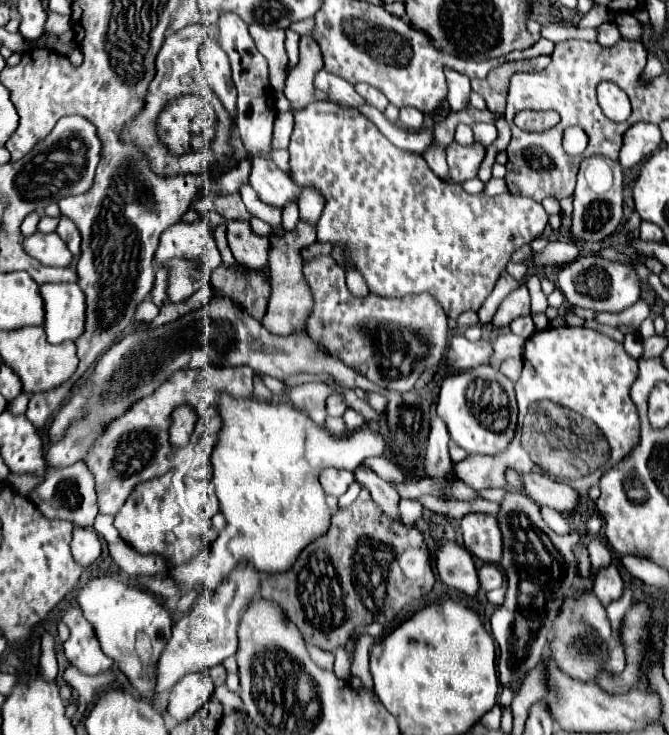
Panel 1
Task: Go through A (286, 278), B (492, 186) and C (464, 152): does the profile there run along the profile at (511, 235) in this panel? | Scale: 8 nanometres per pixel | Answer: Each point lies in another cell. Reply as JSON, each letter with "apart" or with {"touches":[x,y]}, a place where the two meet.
{"A":{"touches":[315,233]},"B":{"touches":[495,194]},"C":{"touches":[452,183]}}

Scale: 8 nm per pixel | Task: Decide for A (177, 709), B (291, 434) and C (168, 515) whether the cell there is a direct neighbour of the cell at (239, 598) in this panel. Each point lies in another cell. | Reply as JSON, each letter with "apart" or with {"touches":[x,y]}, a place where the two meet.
{"A":{"touches":[185,674]},"B":{"touches":[237,566]},"C":"apart"}

